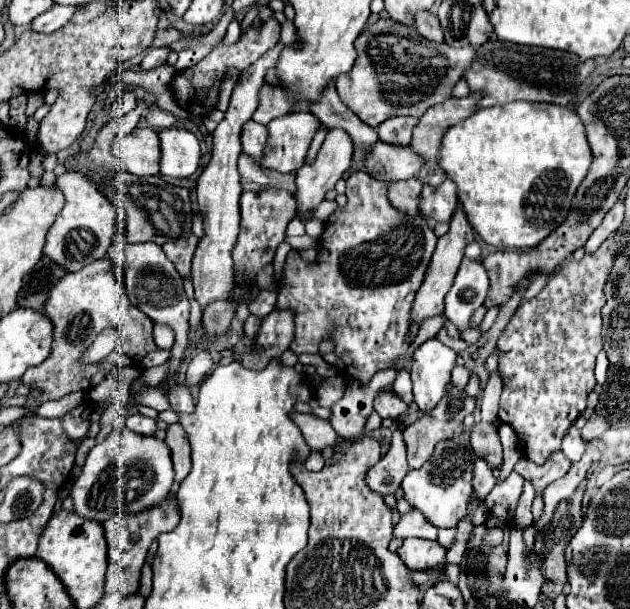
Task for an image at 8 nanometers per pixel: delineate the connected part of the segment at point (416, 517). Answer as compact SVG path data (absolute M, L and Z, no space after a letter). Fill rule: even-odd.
M410 509L406 515L400 517L400 521L394 527L394 537L406 539L406 537L422 537L422 539L438 539L438 529L430 525L424 515L418 509Z

